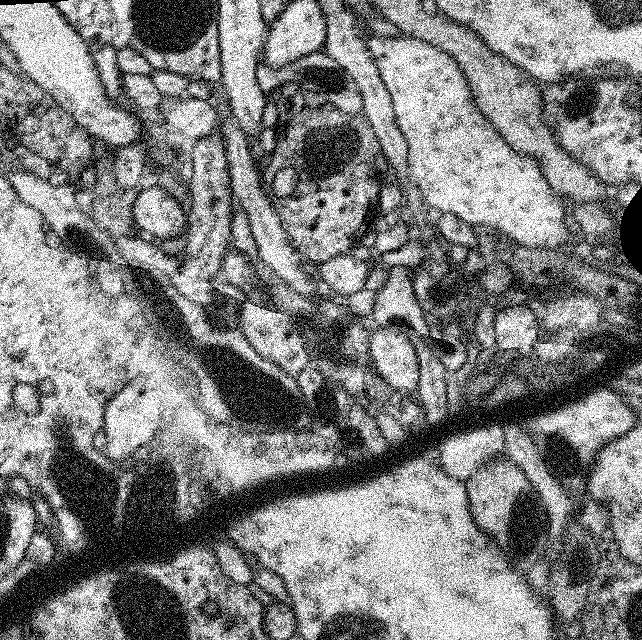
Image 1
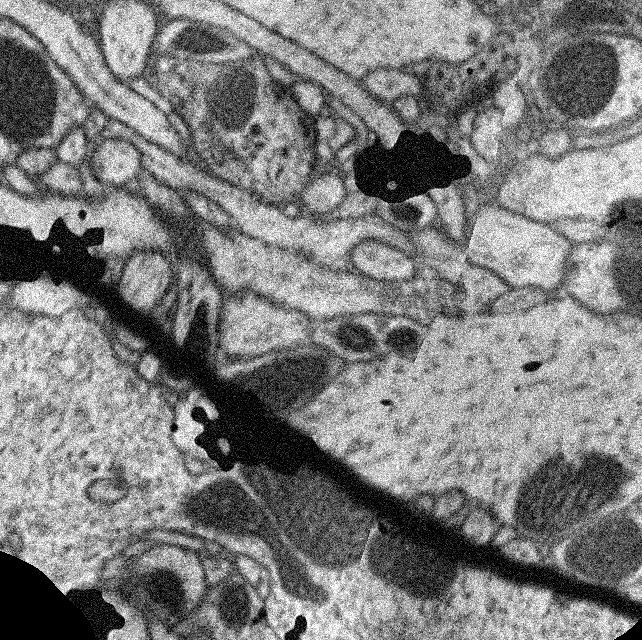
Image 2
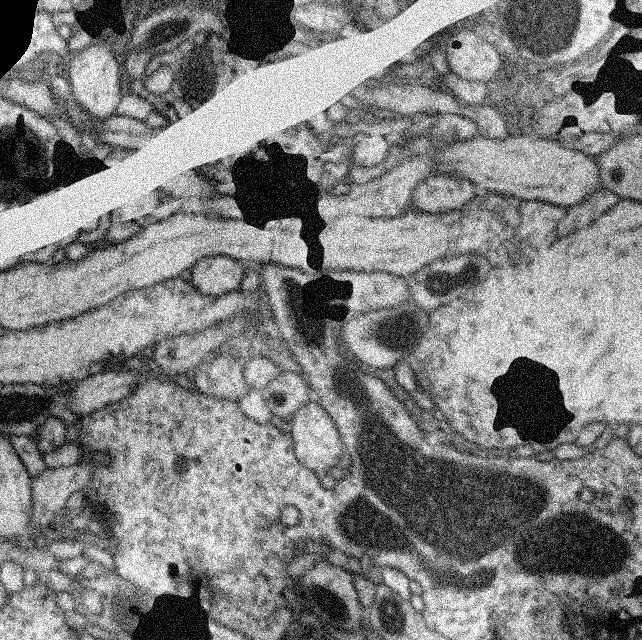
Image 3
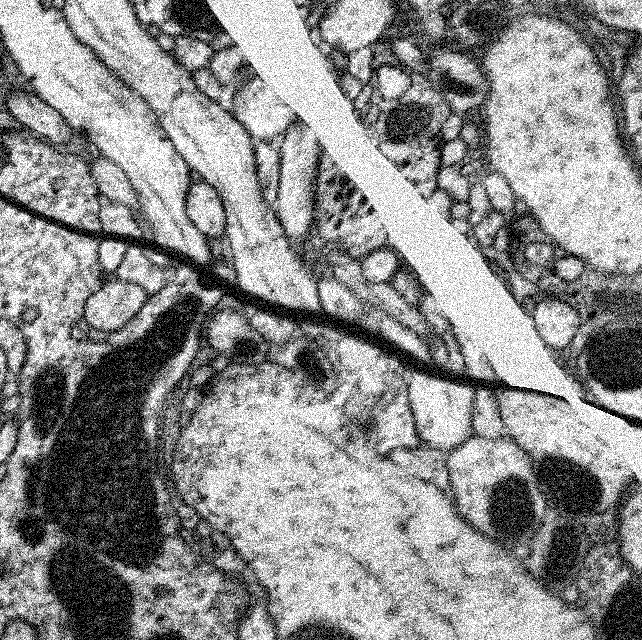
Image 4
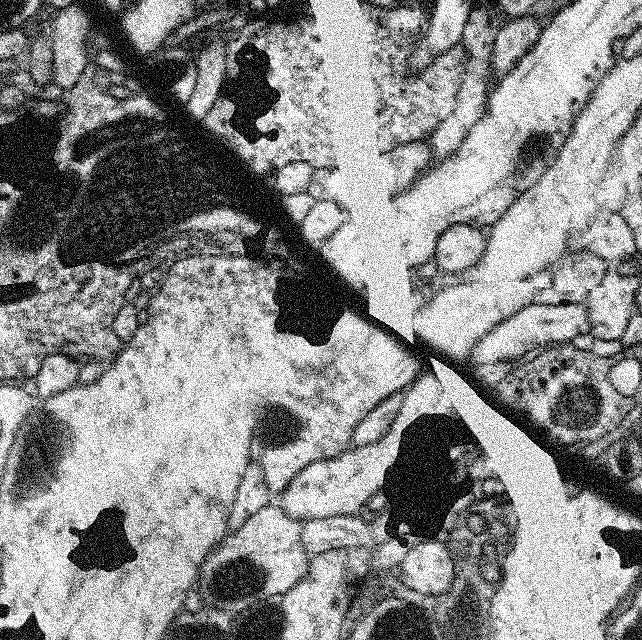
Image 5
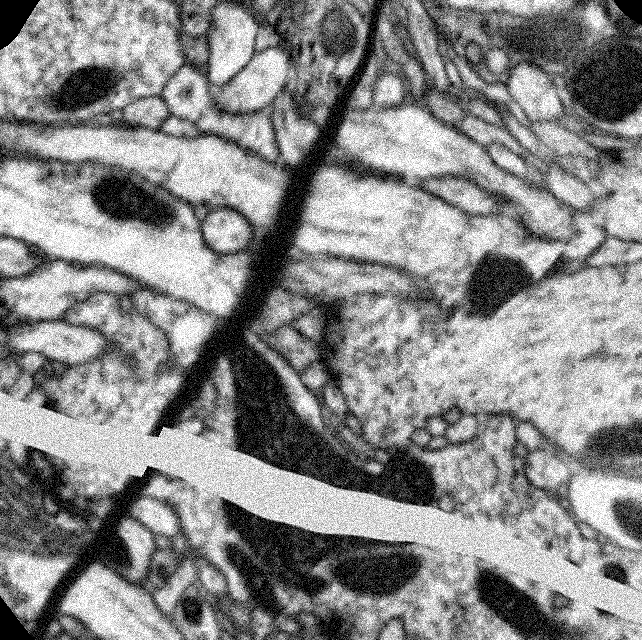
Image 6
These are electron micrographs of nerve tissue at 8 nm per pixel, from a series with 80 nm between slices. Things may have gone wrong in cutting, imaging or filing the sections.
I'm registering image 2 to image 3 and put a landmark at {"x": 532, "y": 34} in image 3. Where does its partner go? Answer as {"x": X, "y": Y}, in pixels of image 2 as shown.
{"x": 563, "y": 96}

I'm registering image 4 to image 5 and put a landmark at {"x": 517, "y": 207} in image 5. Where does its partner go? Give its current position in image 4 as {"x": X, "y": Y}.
{"x": 180, "y": 140}

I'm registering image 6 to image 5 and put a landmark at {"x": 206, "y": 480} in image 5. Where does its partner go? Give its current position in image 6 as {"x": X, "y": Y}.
{"x": 608, "y": 293}

